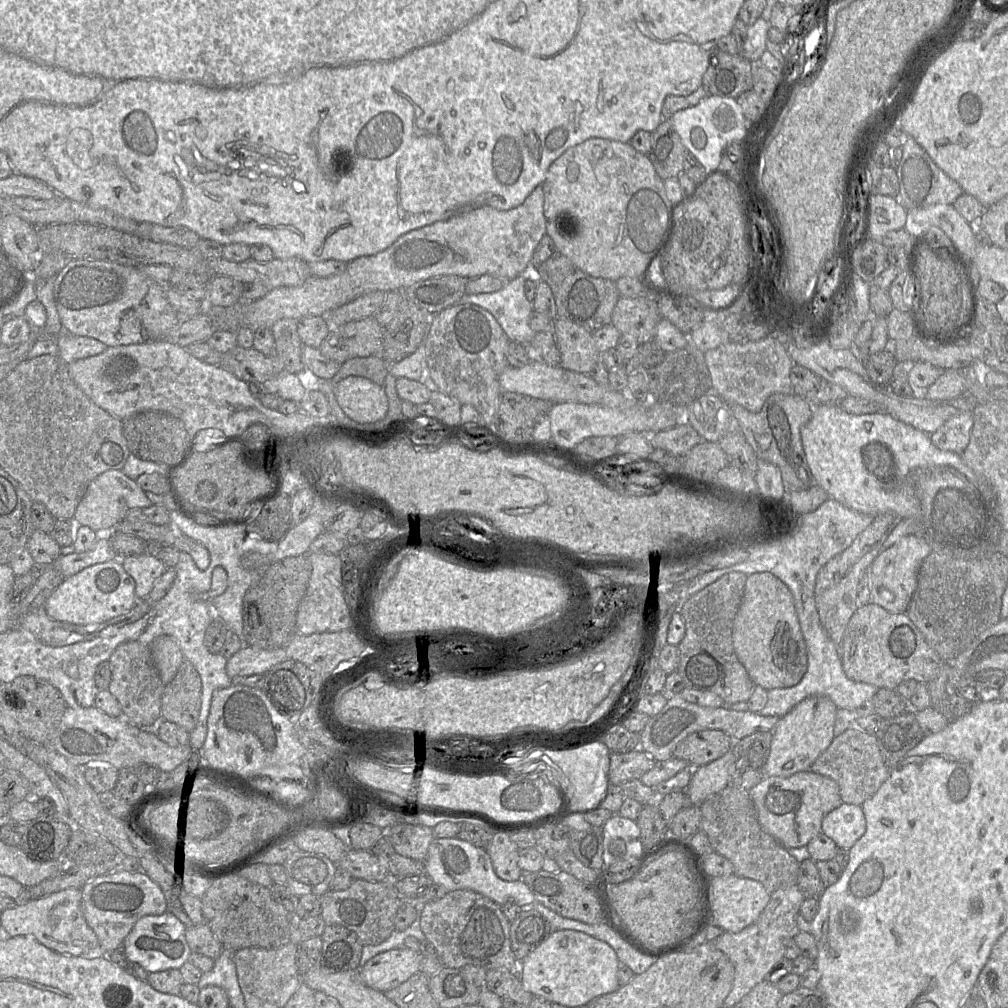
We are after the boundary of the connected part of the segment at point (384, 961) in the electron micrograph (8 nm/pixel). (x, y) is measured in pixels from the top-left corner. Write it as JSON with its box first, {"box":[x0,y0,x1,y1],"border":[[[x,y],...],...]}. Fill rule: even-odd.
{"box":[359,948,423,993],"border":[[[396,948],[377,954],[359,973],[369,987],[385,993],[420,972],[423,956],[410,948]]]}

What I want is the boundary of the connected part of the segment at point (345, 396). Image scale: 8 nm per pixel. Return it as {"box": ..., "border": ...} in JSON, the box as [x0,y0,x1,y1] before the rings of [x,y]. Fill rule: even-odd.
{"box":[335,376,388,424],"border":[[[349,376],[335,386],[335,396],[344,414],[359,424],[382,420],[388,411],[388,398],[383,386],[371,380]]]}

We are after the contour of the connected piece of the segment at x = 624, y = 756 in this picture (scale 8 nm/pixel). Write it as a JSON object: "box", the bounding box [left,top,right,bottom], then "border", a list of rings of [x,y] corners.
{"box":[609,748,656,786],"border":[[[640,748],[627,753],[610,753],[609,784],[620,786],[624,782],[640,779],[656,765],[651,756]]]}

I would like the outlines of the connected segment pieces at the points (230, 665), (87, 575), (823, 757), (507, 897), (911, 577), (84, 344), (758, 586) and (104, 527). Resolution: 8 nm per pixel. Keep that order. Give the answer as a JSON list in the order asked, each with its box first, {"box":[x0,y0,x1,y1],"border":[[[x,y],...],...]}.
[{"box":[226,646,287,678],"border":[[[243,646],[227,659],[226,672],[230,678],[267,673],[273,666],[287,659],[284,647],[263,649]]]},{"box":[43,558,137,625],"border":[[[121,558],[89,566],[64,578],[47,599],[43,609],[57,621],[74,625],[103,623],[129,612],[137,603],[135,581],[125,571]]]},{"box":[809,728,890,805],"border":[[[859,728],[847,729],[835,736],[809,770],[834,780],[839,786],[843,803],[854,805],[862,805],[865,800],[871,798],[890,775],[875,737]]]},{"box":[424,837,535,907],"border":[[[459,837],[434,839],[424,860],[425,872],[432,881],[443,886],[448,892],[468,889],[477,892],[502,906],[515,903],[523,907],[535,901],[534,895],[522,879],[504,881],[493,869],[490,856],[485,849],[472,845]]]},{"box":[869,534,931,613],"border":[[[916,534],[906,535],[888,549],[882,549],[869,568],[870,602],[891,613],[905,613],[917,587],[919,567],[931,550],[931,544]]]},{"box":[54,332,107,364],"border":[[[64,332],[54,337],[59,349],[58,356],[66,363],[70,364],[76,360],[96,356],[104,352],[107,346],[99,340],[74,336]]]},{"box":[732,572,807,690],"border":[[[770,572],[747,576],[734,618],[732,641],[738,660],[755,686],[766,690],[797,685],[807,670],[806,644],[788,587]]]},{"box":[73,470,153,534],"border":[[[109,470],[97,476],[88,486],[80,500],[73,519],[98,534],[111,532],[113,526],[125,519],[128,511],[153,505],[135,480],[121,470]]]}]

